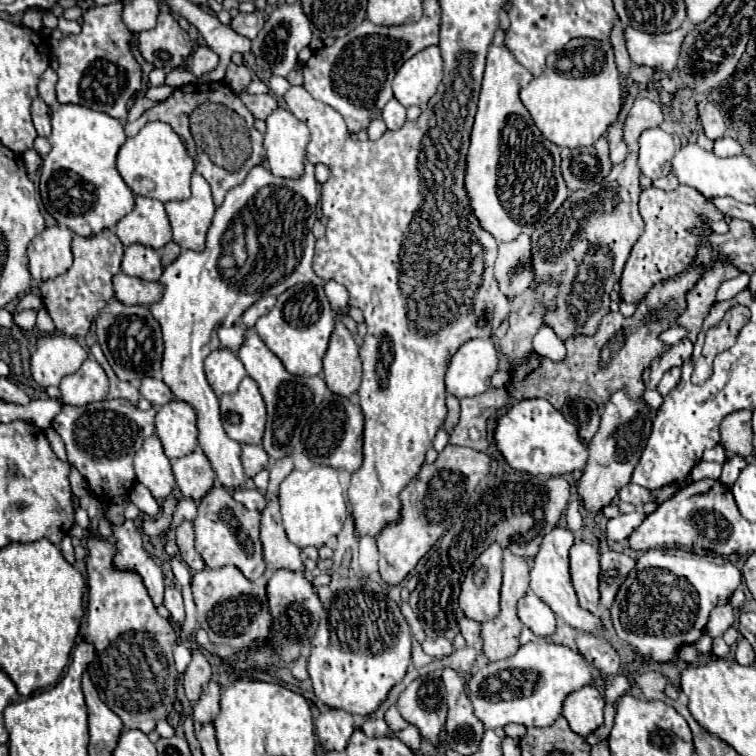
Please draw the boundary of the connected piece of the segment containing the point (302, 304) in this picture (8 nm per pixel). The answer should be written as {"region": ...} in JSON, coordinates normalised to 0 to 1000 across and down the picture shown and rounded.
{"region":[[[393,376],[377,384],[364,407],[345,418],[337,429],[337,439],[353,455],[353,460],[369,471],[377,487],[390,497],[417,497],[427,487],[427,471],[435,460],[435,447],[443,434],[443,413],[427,386],[427,376]]]}

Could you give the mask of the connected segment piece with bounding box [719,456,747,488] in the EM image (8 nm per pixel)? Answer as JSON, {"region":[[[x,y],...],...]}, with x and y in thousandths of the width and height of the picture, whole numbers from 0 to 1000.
{"region":[[[967,603],[967,608],[962,608],[962,611],[956,614],[956,627],[954,627],[951,635],[954,635],[959,643],[967,646],[985,616],[988,616],[988,611],[985,611],[983,603]]]}

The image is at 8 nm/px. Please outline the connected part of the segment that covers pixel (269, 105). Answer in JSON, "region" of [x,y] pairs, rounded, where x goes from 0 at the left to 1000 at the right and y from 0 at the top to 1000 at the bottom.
{"region":[[[316,124],[319,127],[319,132],[321,132],[321,138],[332,146],[332,151],[337,153],[337,156],[345,156],[345,159],[351,159],[369,138],[366,138],[366,132],[358,127],[358,124],[345,124],[345,127],[335,127],[335,124]]]}

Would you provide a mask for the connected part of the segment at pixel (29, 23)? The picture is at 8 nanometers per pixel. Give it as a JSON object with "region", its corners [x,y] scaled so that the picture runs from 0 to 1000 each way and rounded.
{"region":[[[36,13],[33,19],[30,19],[30,26],[28,26],[28,32],[30,34],[36,34],[36,37],[41,37],[41,40],[46,40],[46,42],[52,42],[57,34],[54,34],[54,21],[57,21],[57,13]]]}

